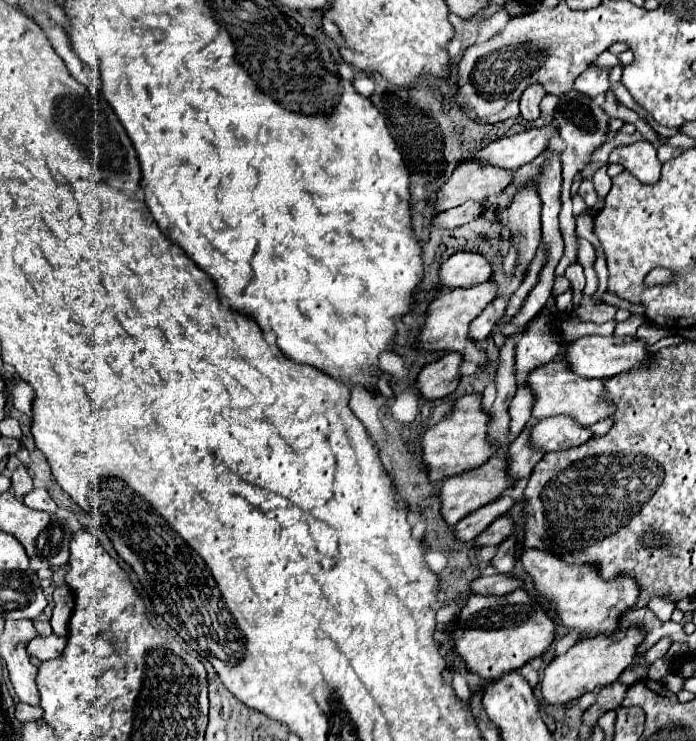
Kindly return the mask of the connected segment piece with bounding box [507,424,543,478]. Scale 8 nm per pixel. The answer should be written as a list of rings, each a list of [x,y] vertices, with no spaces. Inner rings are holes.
[[[531,424],[525,426],[525,430],[511,442],[509,450],[507,450],[507,476],[511,478],[529,478],[535,464],[543,458],[543,452],[533,452],[533,448],[529,448],[529,432]]]

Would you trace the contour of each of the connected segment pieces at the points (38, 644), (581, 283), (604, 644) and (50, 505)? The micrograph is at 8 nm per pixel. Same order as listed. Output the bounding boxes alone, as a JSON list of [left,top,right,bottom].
[[27,634,65,660],[565,262,585,310],[541,628,643,704],[23,488,57,512]]

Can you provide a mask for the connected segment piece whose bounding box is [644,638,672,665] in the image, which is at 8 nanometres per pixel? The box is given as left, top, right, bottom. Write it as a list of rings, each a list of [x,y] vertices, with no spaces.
[[[662,638],[653,648],[644,654],[647,663],[651,665],[655,660],[664,657],[671,644],[672,642],[669,638]]]

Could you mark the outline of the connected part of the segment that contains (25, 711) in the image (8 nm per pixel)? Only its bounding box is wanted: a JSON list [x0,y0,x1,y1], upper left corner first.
[15,702,43,722]

